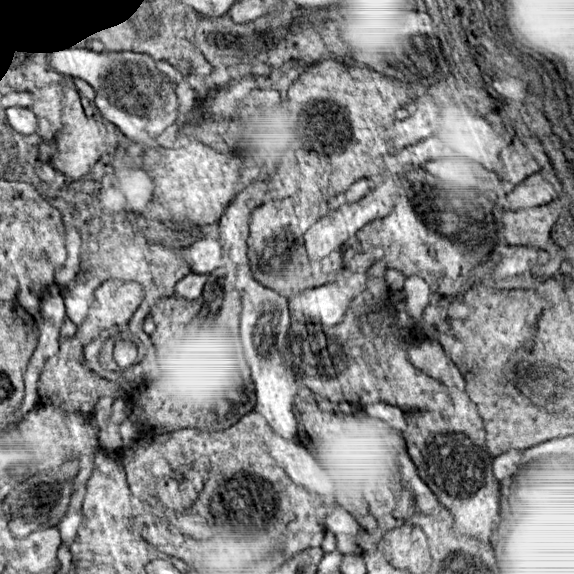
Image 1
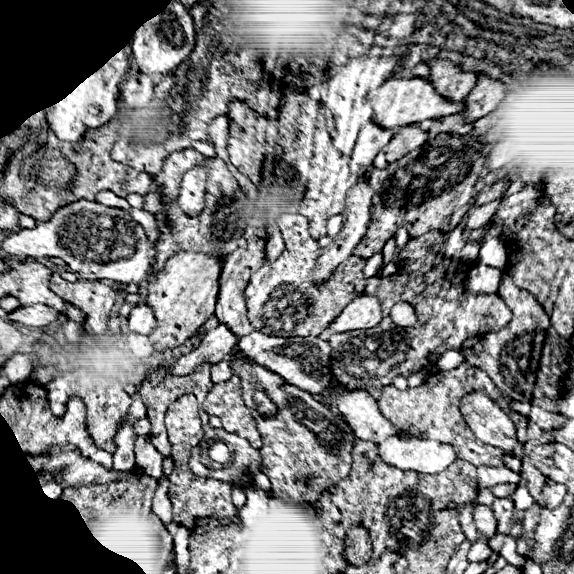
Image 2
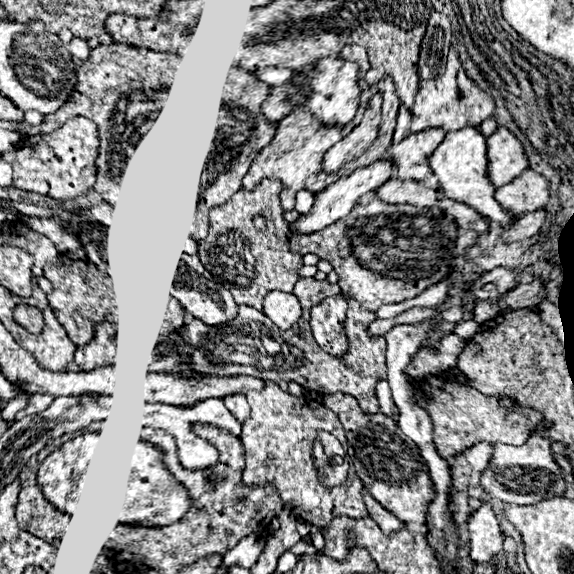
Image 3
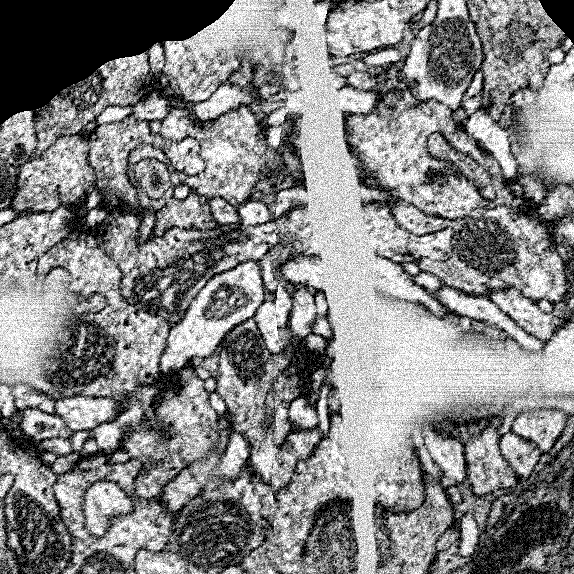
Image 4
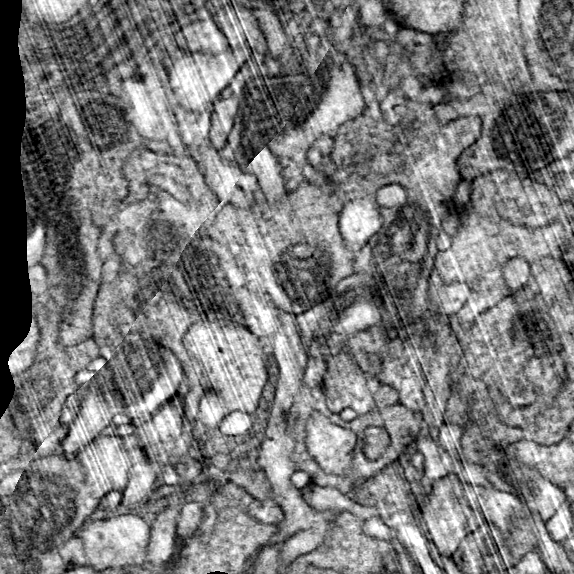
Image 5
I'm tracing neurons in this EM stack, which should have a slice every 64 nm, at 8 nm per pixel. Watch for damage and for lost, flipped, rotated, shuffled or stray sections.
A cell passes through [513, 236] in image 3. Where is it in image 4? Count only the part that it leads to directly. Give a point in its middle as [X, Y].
[486, 471]

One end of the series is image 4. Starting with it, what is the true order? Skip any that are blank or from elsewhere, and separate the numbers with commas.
4, 1, 2, 5, 3

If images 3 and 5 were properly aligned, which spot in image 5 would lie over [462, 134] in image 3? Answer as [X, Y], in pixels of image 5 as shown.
[174, 73]

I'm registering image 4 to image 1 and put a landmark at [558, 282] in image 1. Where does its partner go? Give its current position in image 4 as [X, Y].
[453, 519]

